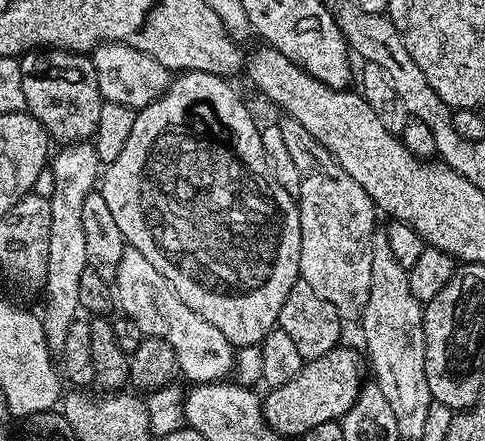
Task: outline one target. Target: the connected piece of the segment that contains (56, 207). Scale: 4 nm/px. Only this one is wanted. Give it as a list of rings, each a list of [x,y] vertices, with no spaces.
[[[68,143],[63,146],[60,154],[53,156],[50,161],[50,172],[53,178],[53,193],[50,196],[50,256],[46,258],[46,279],[42,296],[48,300],[48,306],[42,312],[44,331],[49,348],[61,350],[66,343],[66,331],[70,331],[70,323],[78,319],[80,300],[78,299],[78,279],[82,271],[89,269],[86,255],[86,235],[82,232],[82,203],[86,203],[86,195],[97,188],[98,178],[102,173],[102,162],[96,154],[95,144]]]

